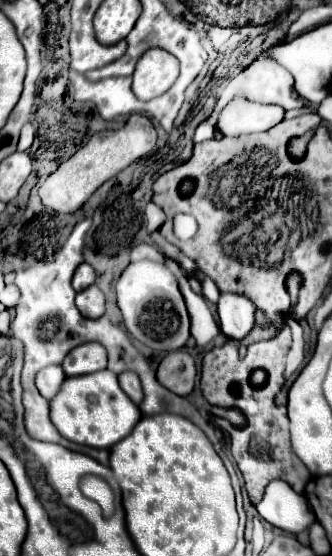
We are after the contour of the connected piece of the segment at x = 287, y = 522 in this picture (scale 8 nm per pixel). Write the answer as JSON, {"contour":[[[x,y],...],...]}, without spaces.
{"contour":[[[273,481],[265,489],[257,511],[265,521],[287,533],[299,533],[305,529],[305,523],[315,521],[306,497],[295,493],[285,481]]]}

